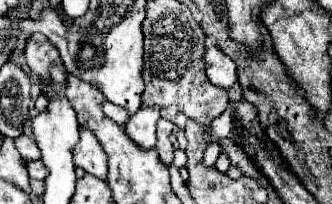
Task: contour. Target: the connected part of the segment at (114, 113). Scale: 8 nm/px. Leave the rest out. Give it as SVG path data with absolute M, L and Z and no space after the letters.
M105 101L103 104L103 112L106 117L115 121L121 127L125 127L130 115L123 109L117 105L113 105L113 103L109 101Z

